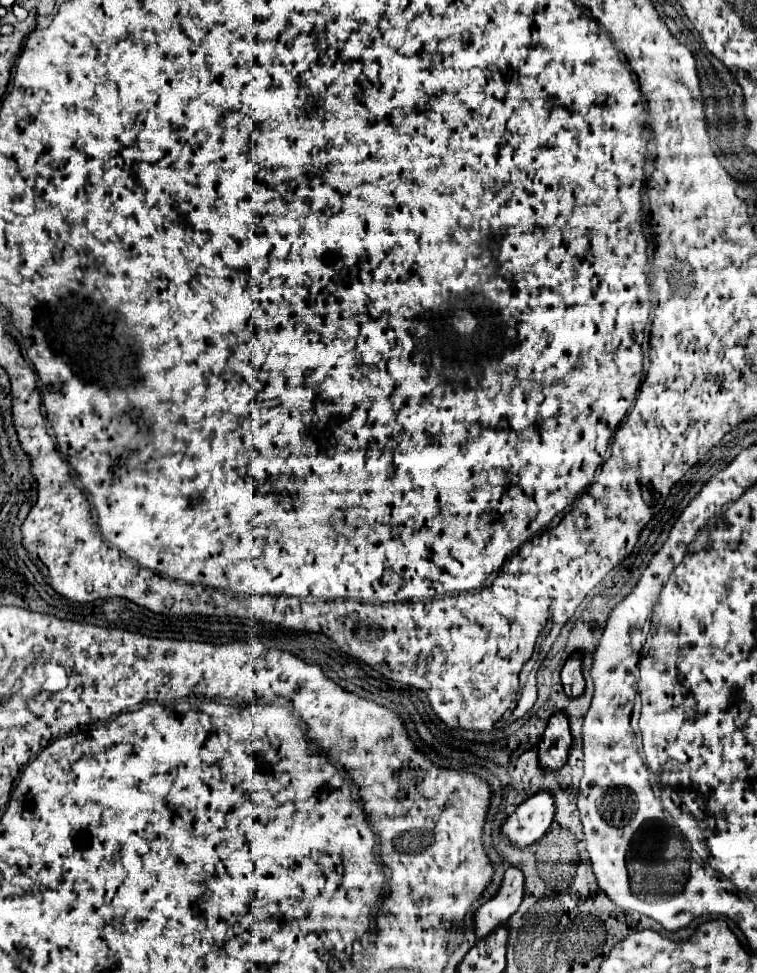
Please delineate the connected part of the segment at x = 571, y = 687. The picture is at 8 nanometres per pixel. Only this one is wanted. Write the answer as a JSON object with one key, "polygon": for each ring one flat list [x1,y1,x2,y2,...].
{"polygon":[[573,652,563,670,561,670,561,682,567,696,579,696,585,690,585,678,583,678,583,654]]}

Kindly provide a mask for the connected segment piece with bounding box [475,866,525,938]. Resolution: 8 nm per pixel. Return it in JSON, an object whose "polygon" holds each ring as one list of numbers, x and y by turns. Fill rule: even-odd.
{"polygon":[[511,866,505,872,505,880,499,892,475,912,475,930,479,938,487,936,491,928,505,924,511,918,511,914,521,906,523,896,525,896,525,876,519,868]]}

